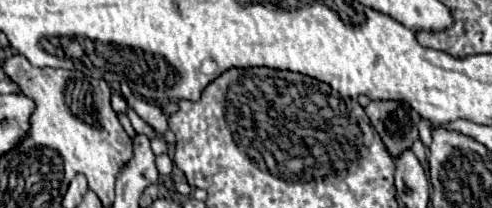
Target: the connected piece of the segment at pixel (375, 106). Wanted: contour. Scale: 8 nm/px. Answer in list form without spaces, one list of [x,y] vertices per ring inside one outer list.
[[[371,101],[365,113],[393,159],[401,157],[401,153],[411,149],[419,139],[415,121],[421,117],[409,105],[399,101]]]

